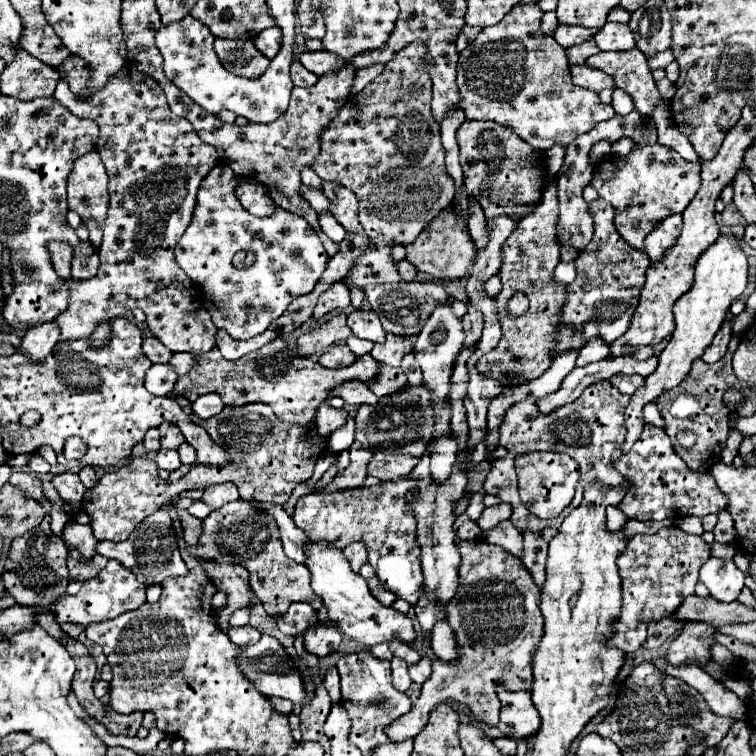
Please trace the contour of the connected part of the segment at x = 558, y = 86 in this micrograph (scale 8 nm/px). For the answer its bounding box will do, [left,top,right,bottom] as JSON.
[456,3,614,151]

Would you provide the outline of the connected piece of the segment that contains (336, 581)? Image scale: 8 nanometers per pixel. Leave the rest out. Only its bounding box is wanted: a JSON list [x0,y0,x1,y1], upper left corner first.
[306,543,418,647]

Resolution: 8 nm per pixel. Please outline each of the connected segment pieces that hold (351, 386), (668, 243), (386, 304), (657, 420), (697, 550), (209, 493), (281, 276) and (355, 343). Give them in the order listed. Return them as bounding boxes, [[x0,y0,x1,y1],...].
[[334,381,380,405],[646,215,682,261],[364,281,446,341],[644,405,664,429],[610,527,710,653],[202,483,240,511],[176,165,328,339],[346,335,374,357]]

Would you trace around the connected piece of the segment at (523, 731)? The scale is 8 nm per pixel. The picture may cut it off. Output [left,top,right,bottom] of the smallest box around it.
[496,687,538,739]

